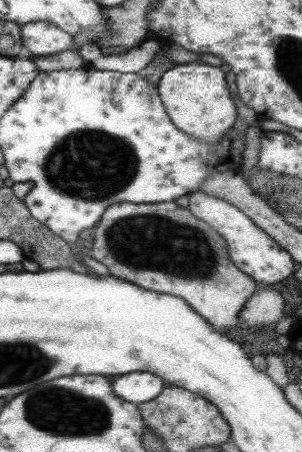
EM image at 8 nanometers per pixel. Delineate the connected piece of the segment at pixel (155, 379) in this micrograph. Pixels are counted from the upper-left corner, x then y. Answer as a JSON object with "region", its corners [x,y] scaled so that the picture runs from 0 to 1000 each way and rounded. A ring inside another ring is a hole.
{"region":[[[483,821],[417,825],[384,834],[368,847],[371,867],[430,894],[483,892],[513,883],[546,856],[546,847],[520,830]]]}

